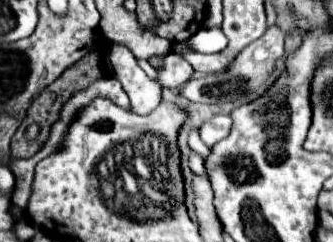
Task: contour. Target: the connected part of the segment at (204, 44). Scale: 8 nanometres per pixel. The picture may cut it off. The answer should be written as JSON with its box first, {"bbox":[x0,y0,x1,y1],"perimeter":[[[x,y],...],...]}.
{"bbox":[174,26,227,54],"perimeter":[[[215,26],[215,28],[201,28],[195,36],[177,43],[174,51],[179,53],[185,48],[195,48],[199,52],[213,54],[213,52],[221,52],[225,46],[227,46],[227,38],[225,38],[223,30],[219,26]]]}

